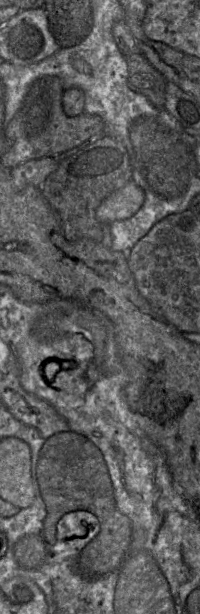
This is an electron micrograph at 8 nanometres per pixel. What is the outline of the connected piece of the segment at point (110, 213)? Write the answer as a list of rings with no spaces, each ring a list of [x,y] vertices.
[[[130,179],[100,203],[96,209],[96,219],[106,225],[128,219],[142,207],[144,200],[144,191]]]

